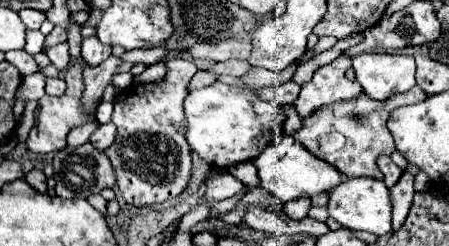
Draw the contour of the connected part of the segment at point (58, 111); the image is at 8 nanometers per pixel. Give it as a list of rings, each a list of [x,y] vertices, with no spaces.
[[[77,60],[69,68],[65,68],[67,90],[65,90],[63,96],[43,96],[39,100],[39,106],[35,110],[35,126],[31,128],[29,138],[27,138],[27,150],[37,152],[37,154],[57,152],[57,150],[61,150],[61,148],[67,146],[67,134],[69,134],[71,128],[95,120],[95,112],[87,112],[81,106],[81,96],[83,96],[83,90],[85,90],[83,68],[85,68],[83,60]]]

